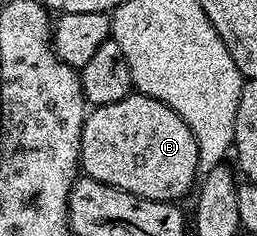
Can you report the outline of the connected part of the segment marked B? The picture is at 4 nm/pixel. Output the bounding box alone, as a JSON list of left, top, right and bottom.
[79,92,201,202]

